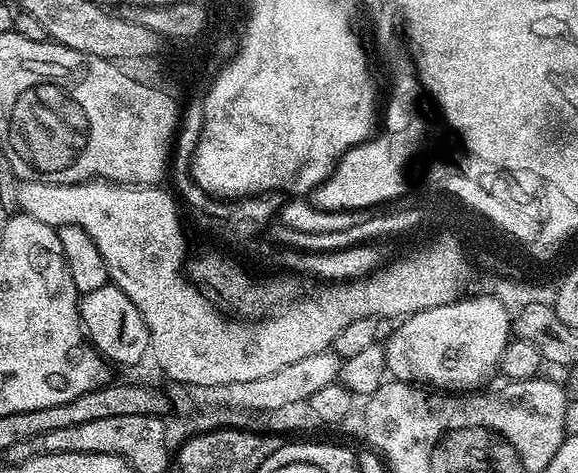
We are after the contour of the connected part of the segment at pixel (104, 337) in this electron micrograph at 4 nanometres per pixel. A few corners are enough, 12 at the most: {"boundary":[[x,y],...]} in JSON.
{"boundary":[[108,283],[82,294],[88,341],[112,366],[135,365],[151,340],[141,311]]}

